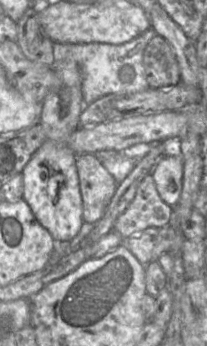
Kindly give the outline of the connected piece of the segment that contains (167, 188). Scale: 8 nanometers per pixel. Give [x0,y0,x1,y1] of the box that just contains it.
[152,150,183,207]

